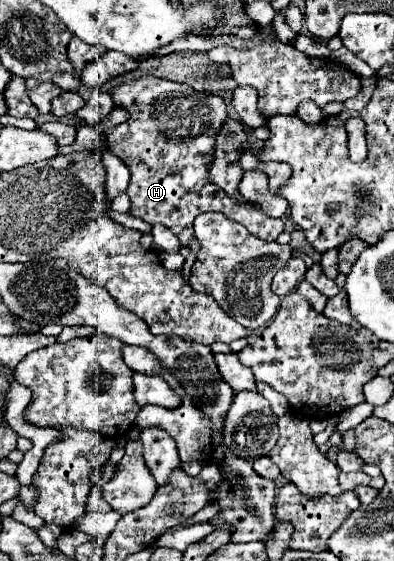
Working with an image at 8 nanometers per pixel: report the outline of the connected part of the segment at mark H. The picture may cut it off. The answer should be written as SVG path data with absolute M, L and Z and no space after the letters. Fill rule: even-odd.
M141 76L133 82L111 88L115 108L127 110L129 118L105 132L109 150L119 156L131 170L127 194L131 198L129 214L145 220L147 224L167 226L183 246L193 238L191 222L197 214L215 210L243 224L253 236L261 240L277 240L283 232L283 220L271 218L255 202L237 202L219 186L209 180L209 166L213 162L215 134L227 118L225 100L195 92L187 84L169 82L157 76ZM245 206L245 208L243 208Z

